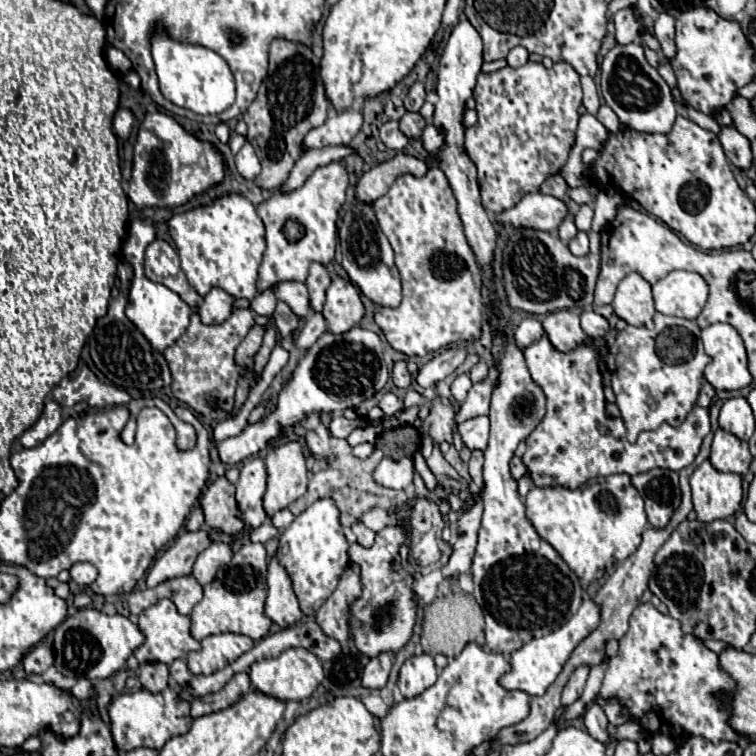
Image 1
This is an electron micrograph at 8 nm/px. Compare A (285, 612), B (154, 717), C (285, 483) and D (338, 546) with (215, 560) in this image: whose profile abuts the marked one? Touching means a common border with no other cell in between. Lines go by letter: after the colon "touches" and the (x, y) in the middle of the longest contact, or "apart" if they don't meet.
A: apart
B: apart
C: apart
D: apart

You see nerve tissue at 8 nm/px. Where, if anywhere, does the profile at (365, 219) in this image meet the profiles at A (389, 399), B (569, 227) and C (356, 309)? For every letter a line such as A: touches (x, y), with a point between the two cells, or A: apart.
A: apart
B: apart
C: touches (353, 283)

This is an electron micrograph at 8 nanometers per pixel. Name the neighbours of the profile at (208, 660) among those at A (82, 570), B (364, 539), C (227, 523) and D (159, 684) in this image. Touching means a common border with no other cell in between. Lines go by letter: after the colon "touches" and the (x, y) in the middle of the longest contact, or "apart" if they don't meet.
A: apart
B: apart
C: apart
D: apart

